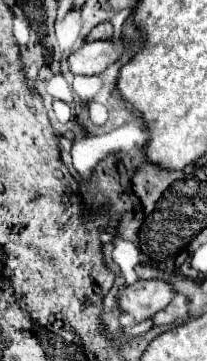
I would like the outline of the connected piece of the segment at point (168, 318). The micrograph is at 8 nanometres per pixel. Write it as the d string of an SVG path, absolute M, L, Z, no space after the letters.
M175 294L169 306L153 318L153 326L169 326L175 322L185 322L185 320L187 320L187 300L181 294Z

